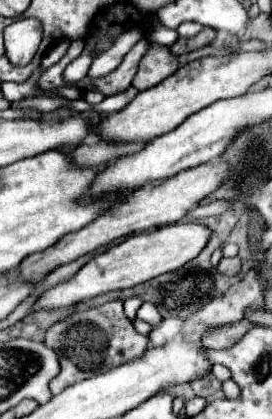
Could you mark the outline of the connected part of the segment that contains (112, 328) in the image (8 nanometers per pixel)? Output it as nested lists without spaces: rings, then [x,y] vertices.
[[[118,299],[98,307],[90,307],[86,311],[72,313],[66,319],[54,323],[52,327],[48,327],[44,343],[56,351],[60,361],[60,373],[50,381],[52,395],[62,393],[68,385],[106,373],[112,367],[142,357],[148,349],[148,337],[140,335],[132,327],[130,319],[122,311],[122,301]]]

